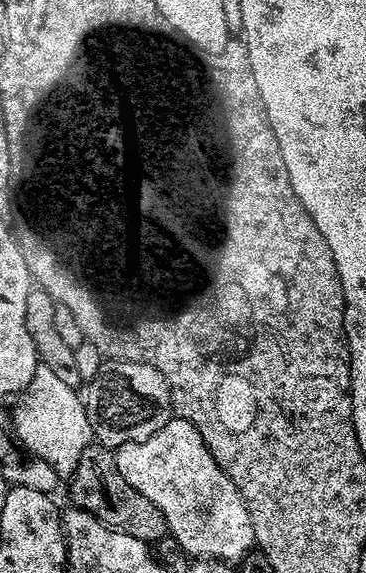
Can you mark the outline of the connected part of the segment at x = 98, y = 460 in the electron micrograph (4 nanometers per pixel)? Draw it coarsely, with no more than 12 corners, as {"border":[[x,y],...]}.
{"border":[[92,442],[69,477],[71,501],[133,538],[168,535],[114,451]]}

